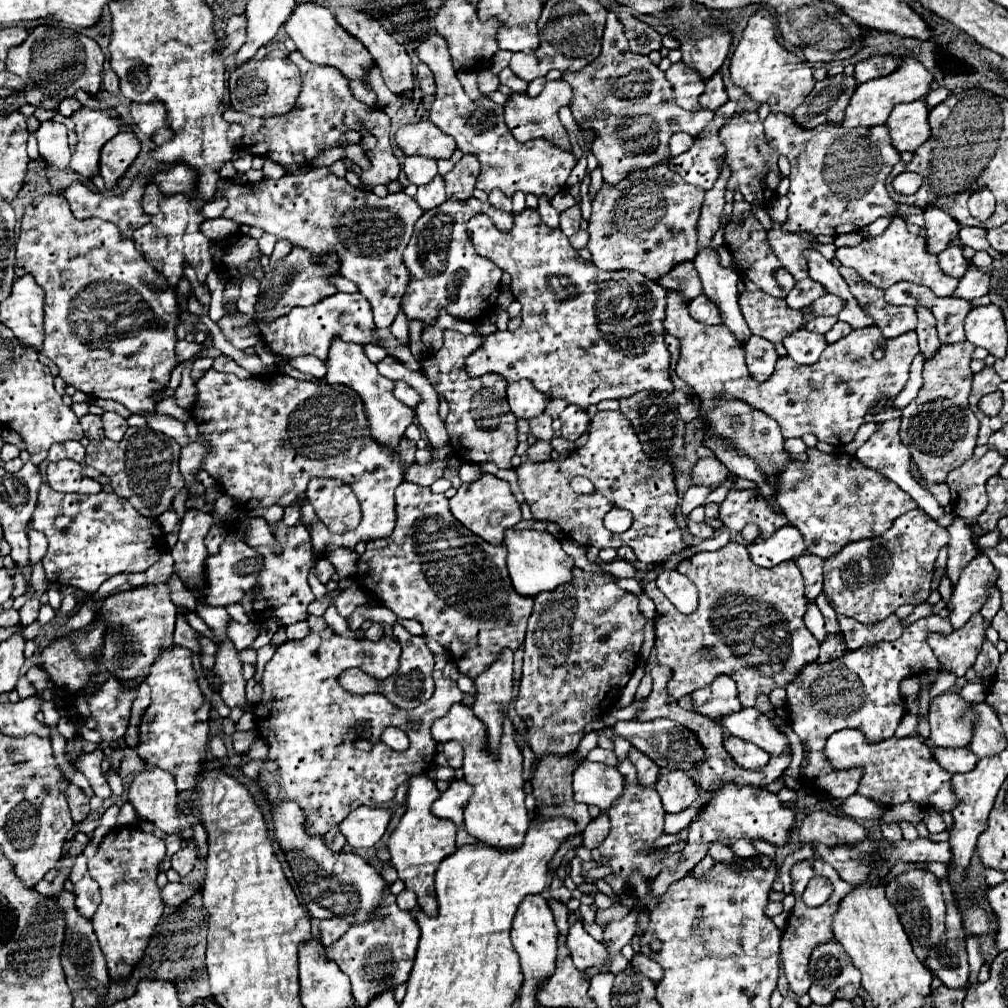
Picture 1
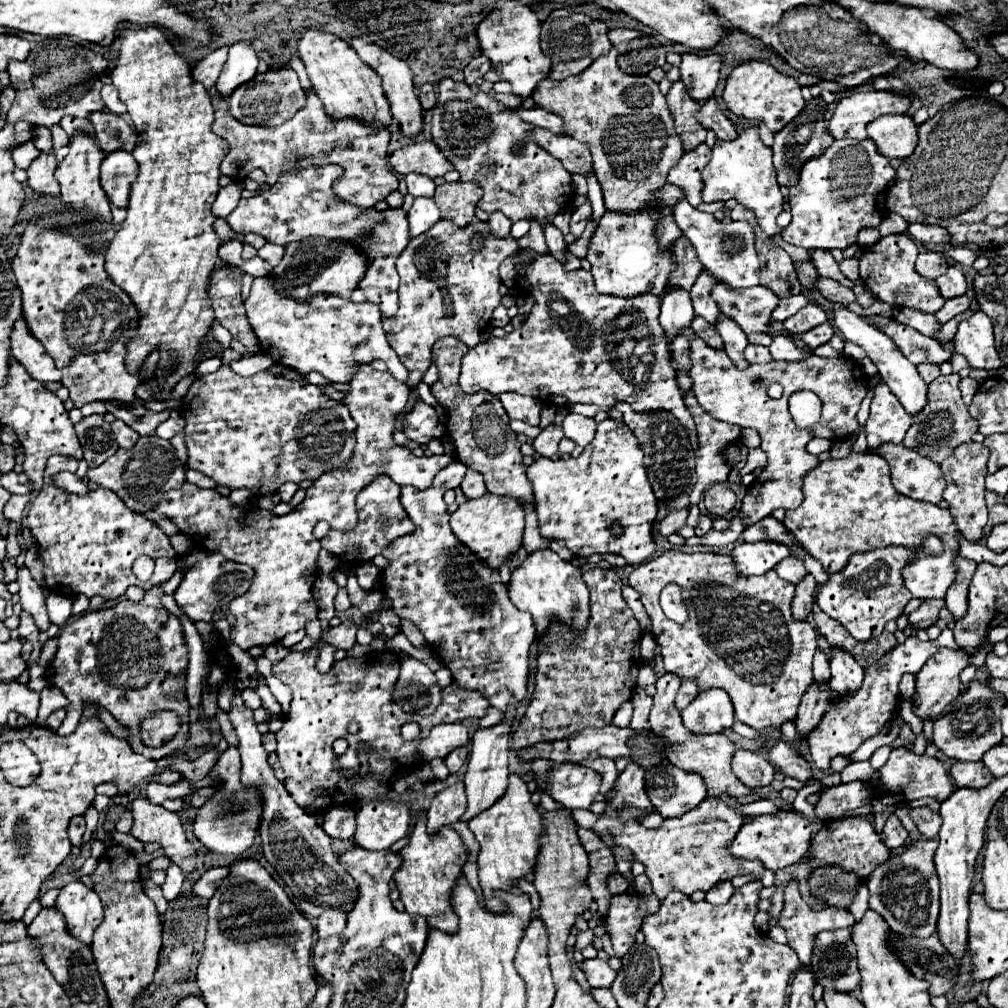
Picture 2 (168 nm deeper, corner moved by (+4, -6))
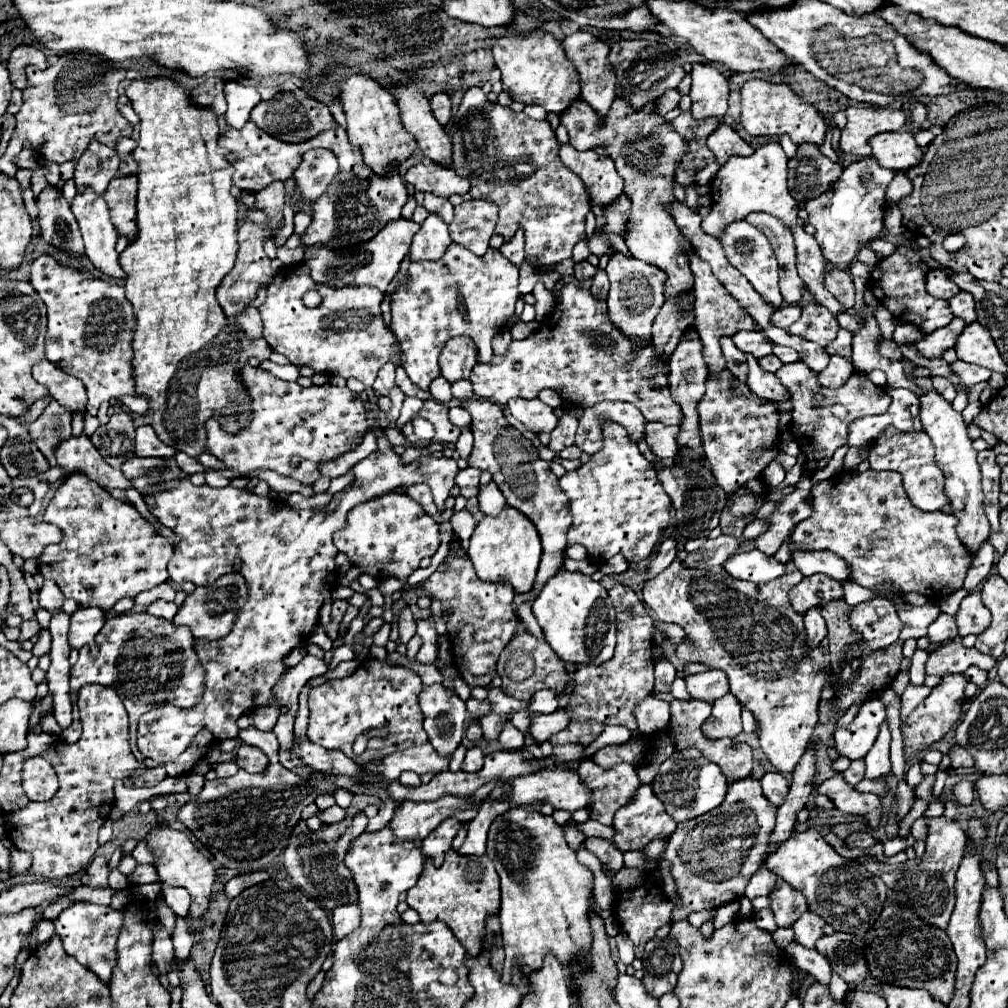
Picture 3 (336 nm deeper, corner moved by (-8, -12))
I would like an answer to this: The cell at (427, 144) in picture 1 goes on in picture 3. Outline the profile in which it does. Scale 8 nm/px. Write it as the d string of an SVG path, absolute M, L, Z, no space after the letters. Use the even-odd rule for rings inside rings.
M419 163L411 167L405 179L423 193L433 193L441 197L465 195L469 191L469 179L459 177L453 169L435 165L435 163Z

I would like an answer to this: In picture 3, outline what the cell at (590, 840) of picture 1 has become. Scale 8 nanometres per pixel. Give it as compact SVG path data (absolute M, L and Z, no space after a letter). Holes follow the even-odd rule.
M589 837L589 839L585 839L585 847L611 871L619 871L623 867L623 853L611 841L605 841L599 837Z

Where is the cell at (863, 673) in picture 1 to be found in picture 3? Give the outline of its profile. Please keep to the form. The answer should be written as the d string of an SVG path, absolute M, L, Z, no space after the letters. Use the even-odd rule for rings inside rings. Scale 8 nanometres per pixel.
M949 643L949 645L943 645L941 649L929 653L927 673L939 673L939 675L963 673L971 665L991 671L997 665L997 659L979 653L975 647L967 649L961 643Z

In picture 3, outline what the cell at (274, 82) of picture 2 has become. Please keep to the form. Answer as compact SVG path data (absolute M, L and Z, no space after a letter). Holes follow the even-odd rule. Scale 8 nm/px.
M303 91L297 93L281 93L279 99L271 99L271 101L261 101L253 111L251 111L251 121L261 127L263 131L267 131L269 135L285 141L285 143L293 143L293 135L301 135L301 139L305 141L305 135L313 135L313 131L321 133L321 127L325 129L333 129L335 119L329 111L325 111L327 105L323 105L321 101L305 95ZM293 127L297 127L297 131L293 131Z

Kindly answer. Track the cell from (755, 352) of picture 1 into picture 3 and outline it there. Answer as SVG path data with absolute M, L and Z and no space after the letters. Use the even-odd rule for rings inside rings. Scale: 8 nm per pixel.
M775 355L761 357L761 359L759 359L759 365L761 365L761 369L763 369L763 371L769 371L769 373L775 373L775 371L779 371L779 369L783 367L783 363L781 363Z

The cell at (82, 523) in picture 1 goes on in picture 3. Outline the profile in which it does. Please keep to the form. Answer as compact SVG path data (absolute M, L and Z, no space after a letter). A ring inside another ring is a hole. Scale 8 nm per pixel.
M73 473L63 481L63 485L55 491L51 503L47 505L43 521L63 529L63 541L45 547L39 559L39 573L45 579L53 579L65 597L79 601L83 607L99 607L109 611L119 599L135 597L141 591L153 589L169 581L167 563L173 555L171 541L157 535L153 525L147 523L133 505L113 499L103 487L93 483L87 475Z

